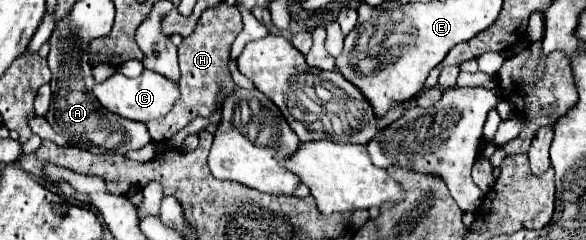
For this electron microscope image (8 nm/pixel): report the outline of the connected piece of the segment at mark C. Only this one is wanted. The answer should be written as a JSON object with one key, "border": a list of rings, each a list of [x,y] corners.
{"border":[[[143,70],[139,78],[127,78],[121,72],[115,72],[111,78],[107,78],[101,84],[93,86],[93,94],[97,100],[113,114],[119,114],[129,120],[139,120],[139,122],[149,122],[155,118],[165,116],[173,104],[179,98],[179,84],[171,82],[169,78],[153,72],[153,70]]]}

